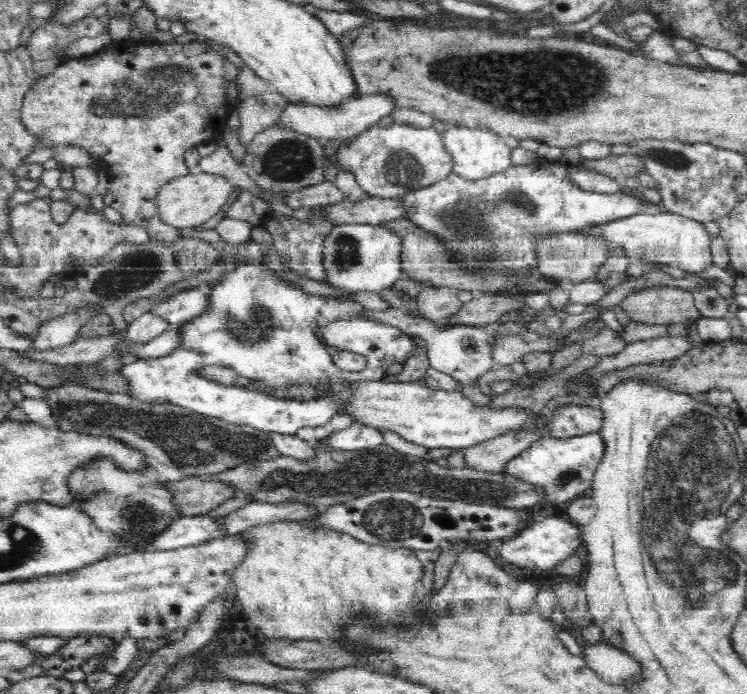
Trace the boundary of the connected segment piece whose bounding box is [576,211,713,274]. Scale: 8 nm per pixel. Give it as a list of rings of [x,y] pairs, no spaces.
[[[666,211],[658,214],[638,214],[610,222],[608,225],[594,226],[578,230],[576,233],[604,237],[610,250],[622,246],[628,260],[640,258],[652,262],[680,268],[684,272],[696,274],[713,264],[710,244],[712,236],[697,220]]]

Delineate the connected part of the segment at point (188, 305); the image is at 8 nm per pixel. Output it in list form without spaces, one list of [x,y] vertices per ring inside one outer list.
[[[205,284],[165,298],[151,309],[151,314],[162,316],[169,324],[182,325],[203,316],[210,307],[209,291]]]

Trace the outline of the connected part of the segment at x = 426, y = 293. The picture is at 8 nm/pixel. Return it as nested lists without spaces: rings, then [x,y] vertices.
[[[425,284],[417,295],[417,309],[427,320],[436,322],[448,319],[464,306],[464,302],[457,296],[458,292],[458,289],[452,287]]]

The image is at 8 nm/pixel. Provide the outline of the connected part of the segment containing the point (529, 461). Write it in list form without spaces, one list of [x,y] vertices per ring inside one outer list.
[[[592,432],[570,438],[540,438],[530,444],[526,450],[520,452],[516,458],[506,464],[506,473],[520,478],[520,480],[544,489],[543,504],[562,508],[569,501],[578,496],[585,496],[593,485],[593,476],[605,454],[605,442],[599,432]]]

